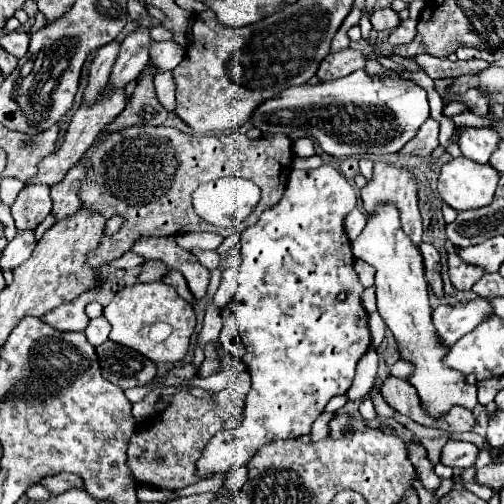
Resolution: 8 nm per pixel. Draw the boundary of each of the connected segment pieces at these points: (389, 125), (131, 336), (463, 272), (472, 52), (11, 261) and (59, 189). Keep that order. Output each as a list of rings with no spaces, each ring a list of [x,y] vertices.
[[[365,69],[337,81],[317,85],[293,85],[283,95],[263,101],[249,123],[261,133],[293,133],[303,129],[315,137],[321,149],[333,157],[381,157],[399,151],[429,117],[429,101],[423,87],[407,81],[379,81]]]
[[[135,283],[121,287],[113,301],[103,309],[103,315],[111,323],[109,339],[127,345],[155,363],[177,363],[187,355],[189,341],[195,329],[193,305],[177,295],[177,291],[163,283]]]
[[[449,241],[445,243],[445,249],[447,249],[447,253],[449,253],[449,277],[451,277],[451,283],[453,283],[457,289],[467,291],[467,289],[471,289],[471,287],[481,279],[481,275],[483,275],[485,271],[483,271],[481,267],[463,263],[463,261],[457,257],[457,253],[455,253],[453,247],[455,247],[455,245],[451,245]]]
[[[461,47],[455,51],[457,59],[461,61],[467,61],[467,59],[487,59],[489,63],[493,63],[493,57],[491,53],[485,53],[485,49],[473,49],[473,47]]]
[[[35,229],[19,231],[15,235],[15,239],[9,241],[9,245],[3,249],[1,269],[15,269],[17,265],[21,265],[25,259],[29,259],[29,255],[33,253],[35,245],[37,245]]]
[[[79,161],[77,165],[73,165],[69,169],[69,173],[65,175],[63,181],[59,181],[57,185],[51,187],[51,199],[53,199],[53,213],[59,219],[65,219],[67,215],[73,215],[77,209],[81,209],[81,199],[79,199],[79,191],[81,191],[81,181],[85,179],[85,165]]]

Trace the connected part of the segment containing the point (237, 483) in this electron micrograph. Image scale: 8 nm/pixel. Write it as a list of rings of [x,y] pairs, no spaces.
[[[247,467],[231,469],[227,483],[221,487],[221,491],[239,491],[245,485],[245,481],[247,481]]]

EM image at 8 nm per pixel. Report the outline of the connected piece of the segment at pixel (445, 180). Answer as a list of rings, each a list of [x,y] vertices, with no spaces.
[[[461,155],[441,167],[439,195],[455,211],[479,209],[493,201],[497,181],[499,173],[489,163],[481,165]]]

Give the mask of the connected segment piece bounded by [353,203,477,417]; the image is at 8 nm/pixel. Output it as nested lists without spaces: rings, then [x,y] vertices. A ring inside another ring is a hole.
[[[381,203],[373,213],[367,215],[367,225],[361,235],[353,241],[353,255],[377,269],[375,287],[377,287],[377,311],[393,331],[401,359],[415,365],[413,375],[407,379],[419,393],[423,405],[431,417],[441,417],[453,405],[473,409],[477,405],[477,385],[467,385],[465,377],[455,369],[449,369],[441,363],[447,349],[439,343],[435,327],[431,323],[431,305],[427,297],[427,279],[423,257],[419,247],[405,235],[401,229],[399,209],[391,203]]]

